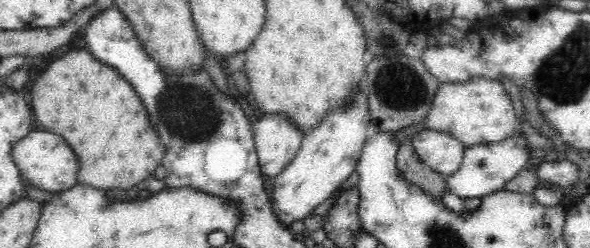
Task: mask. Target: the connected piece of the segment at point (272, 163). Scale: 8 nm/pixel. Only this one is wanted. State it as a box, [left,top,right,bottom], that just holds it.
[252,114,303,179]

